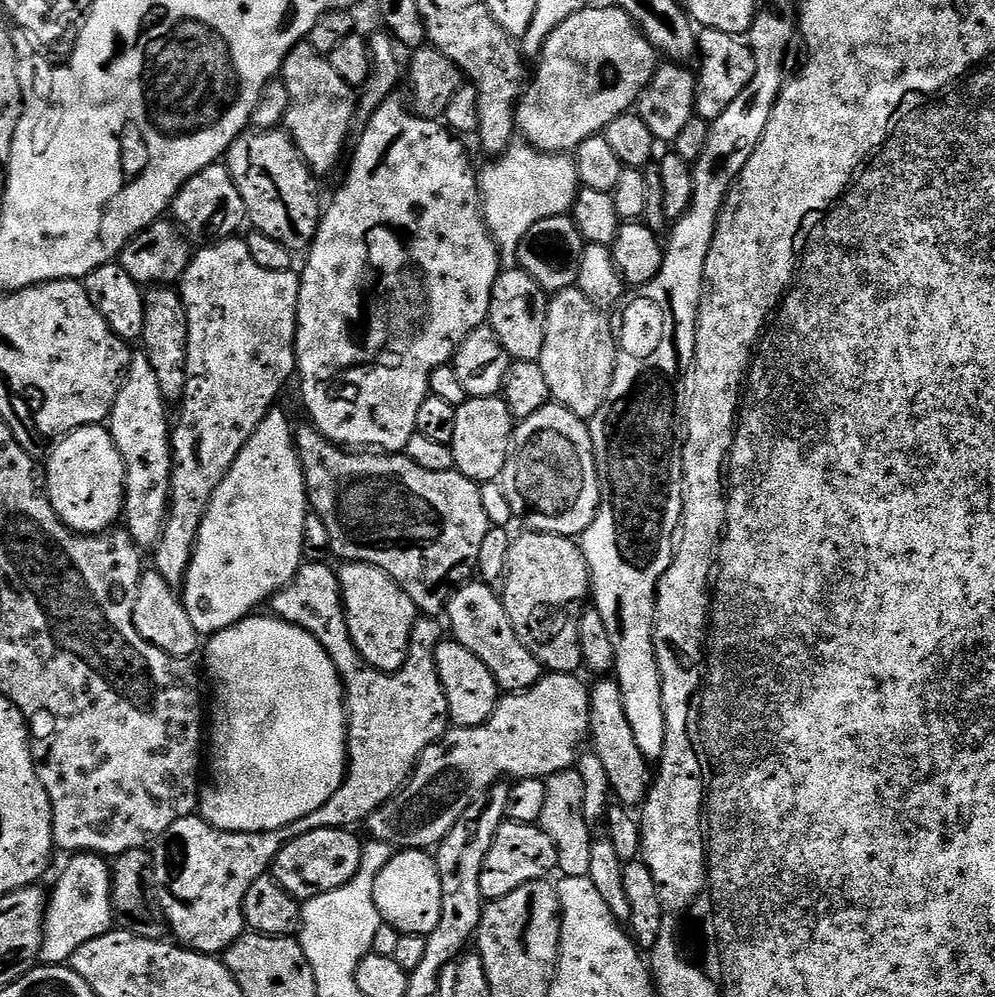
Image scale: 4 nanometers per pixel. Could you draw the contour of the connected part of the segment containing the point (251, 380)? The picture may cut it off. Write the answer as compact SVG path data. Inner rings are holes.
M233 238L230 240L217 240L193 255L178 284L178 291L186 306L186 318L188 319L188 353L186 354L186 390L184 399L179 405L180 417L175 417L174 427L172 428L172 485L170 486L170 496L168 497L168 516L164 519L164 529L160 532L160 541L156 543L154 551L151 553L154 563L154 571L162 574L170 587L177 590L183 589L184 579L190 570L192 555L196 549L196 539L198 530L202 526L202 518L210 506L212 496L218 490L222 478L230 470L230 466L238 458L238 454L250 442L254 430L266 419L269 412L273 411L276 399L280 396L280 391L284 388L284 383L288 379L297 375L296 370L296 323L298 322L298 294L300 293L300 278L295 271L279 272L278 270L266 270L263 266L258 266L254 258L250 258L248 241L244 238Z

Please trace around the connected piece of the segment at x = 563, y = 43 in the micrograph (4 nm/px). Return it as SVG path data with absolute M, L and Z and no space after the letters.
M584 6L579 12L570 14L570 18L546 38L546 46L535 64L536 81L532 84L532 92L525 91L519 97L514 113L519 135L539 152L568 154L586 142L586 138L601 135L614 118L639 101L658 67L658 53L622 9Z

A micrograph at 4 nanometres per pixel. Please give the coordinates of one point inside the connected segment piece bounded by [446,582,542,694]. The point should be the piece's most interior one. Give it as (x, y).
(477, 614)

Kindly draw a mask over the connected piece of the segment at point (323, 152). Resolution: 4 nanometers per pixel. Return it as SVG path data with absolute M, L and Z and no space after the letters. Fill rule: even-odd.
M307 42L290 50L282 69L282 79L288 95L283 127L308 163L308 169L317 177L324 176L339 166L340 155L348 144L348 131L356 112L353 85L338 78L328 57L320 56Z

